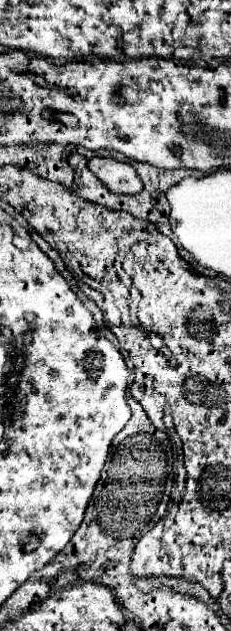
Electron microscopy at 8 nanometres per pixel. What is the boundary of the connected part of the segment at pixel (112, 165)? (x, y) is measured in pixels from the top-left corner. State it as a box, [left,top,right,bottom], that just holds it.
[89,157,143,193]

